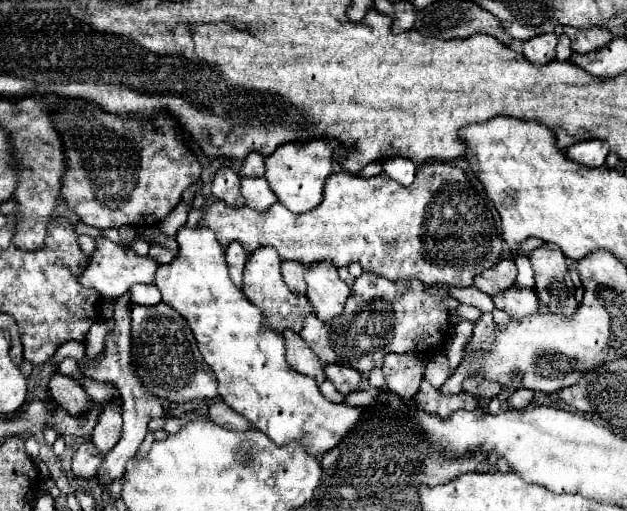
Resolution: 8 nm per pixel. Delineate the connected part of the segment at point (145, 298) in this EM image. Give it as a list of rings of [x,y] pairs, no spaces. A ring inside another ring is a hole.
[[[149,284],[149,286],[133,286],[131,290],[131,300],[133,304],[145,304],[145,306],[155,306],[161,302],[161,292],[157,290],[157,286]]]

